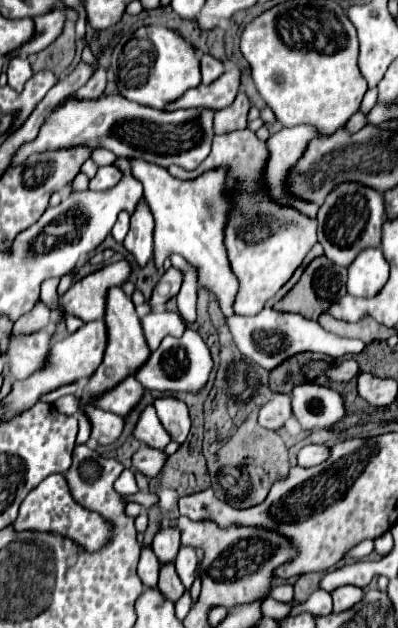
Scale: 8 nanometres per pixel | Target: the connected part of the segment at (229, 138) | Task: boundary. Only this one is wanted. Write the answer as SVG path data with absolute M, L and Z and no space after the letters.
M245 128L245 130L237 130L237 132L215 136L211 154L199 164L197 170L189 172L189 170L183 170L179 166L173 166L173 176L181 178L181 180L193 180L193 178L201 176L203 172L215 170L219 166L229 166L231 176L239 180L239 186L237 186L239 188L239 196L235 196L237 206L235 206L233 214L231 214L229 226L225 230L225 242L227 242L231 268L233 268L235 276L239 278L239 294L237 294L237 300L235 300L235 314L245 314L245 316L259 314L259 310L263 310L265 302L271 300L287 284L287 280L295 274L295 270L301 266L303 252L307 256L307 252L317 244L317 222L315 220L309 220L307 216L299 214L293 208L279 208L279 206L275 206L273 202L269 202L265 198L265 192L259 186L259 174L261 174L261 168L263 168L265 160L267 160L267 146L265 146L265 142L261 142L255 136L255 132Z

